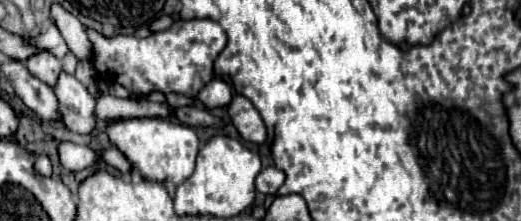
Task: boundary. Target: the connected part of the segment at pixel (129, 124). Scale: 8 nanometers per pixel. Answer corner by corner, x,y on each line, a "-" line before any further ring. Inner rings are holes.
131,118
109,124
107,136
113,146
129,160
131,172
135,170
147,180
165,182
171,180
175,186
183,184
187,176
191,176
195,168
195,158
199,152
199,138
193,128
177,124
177,122
163,122
159,118

